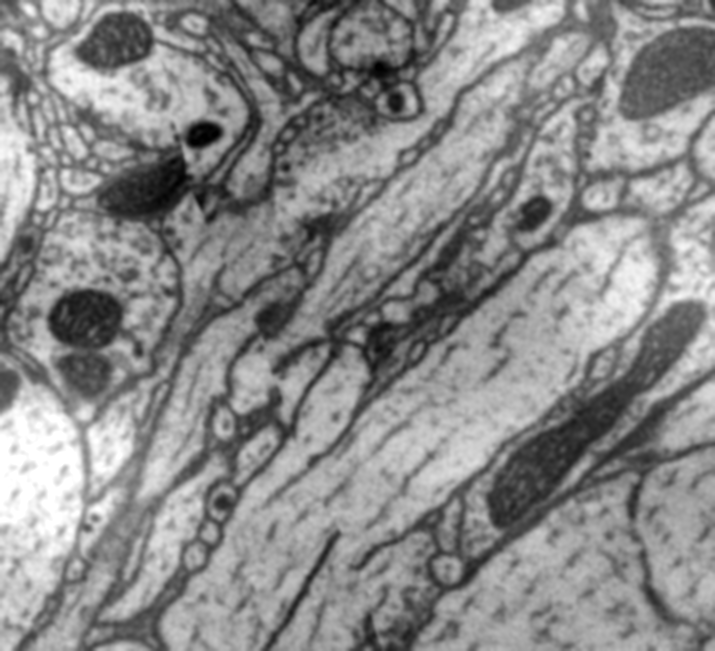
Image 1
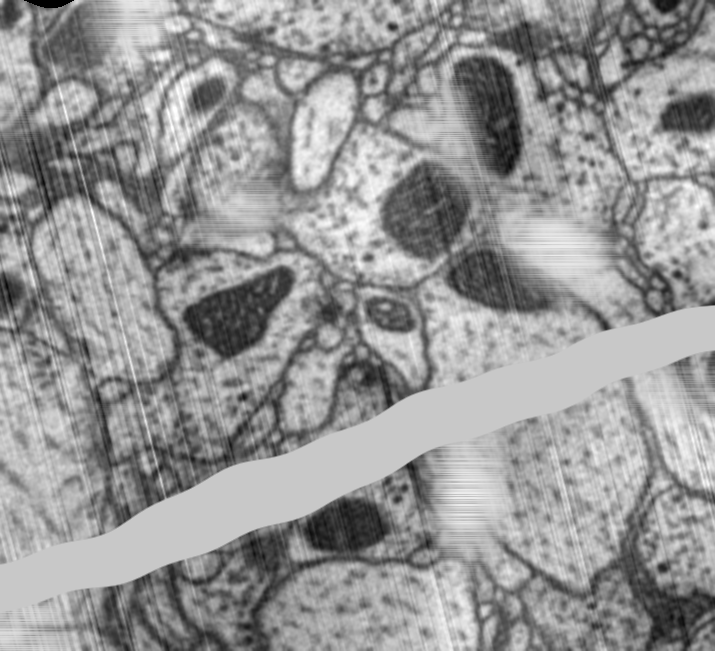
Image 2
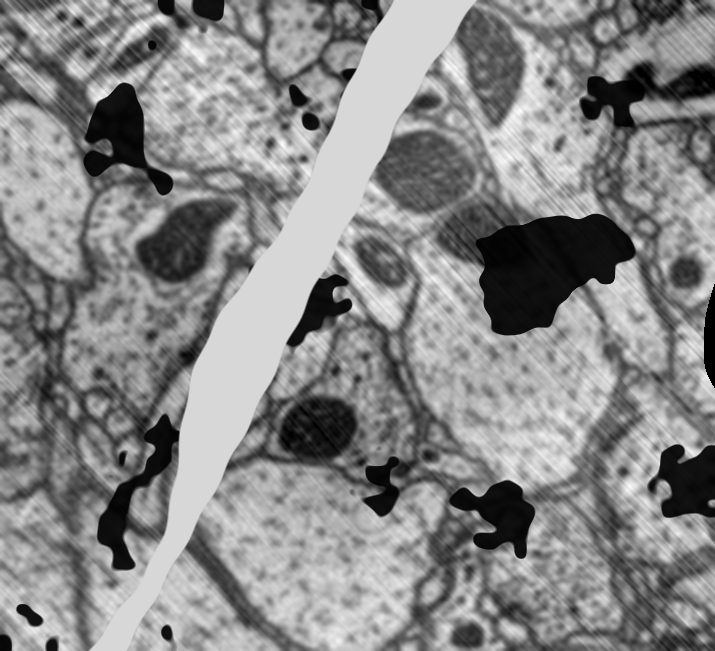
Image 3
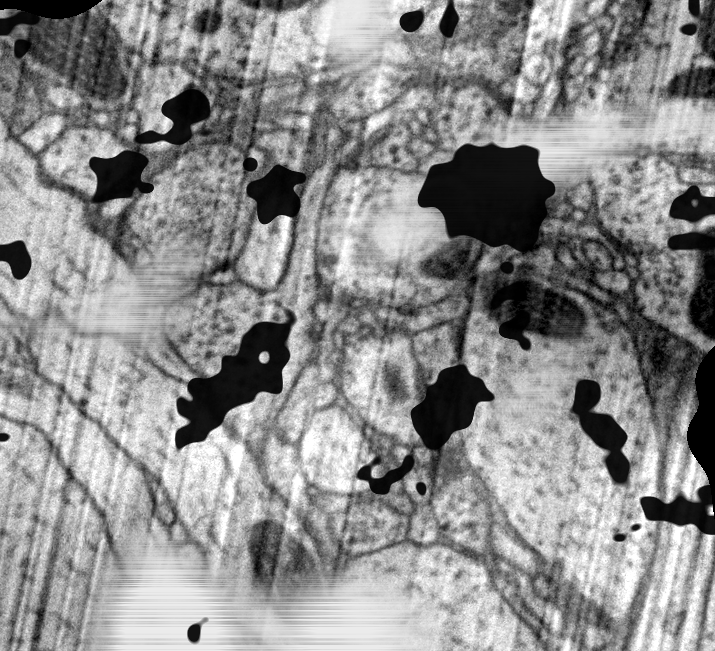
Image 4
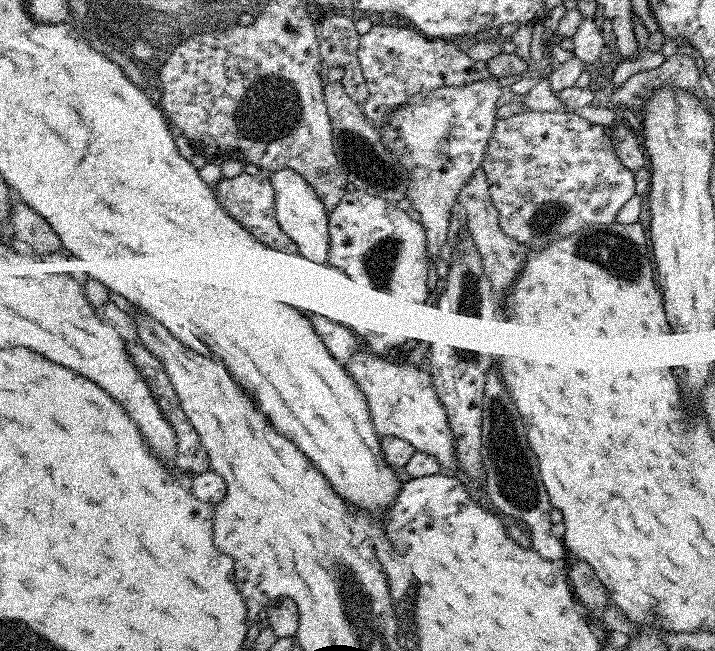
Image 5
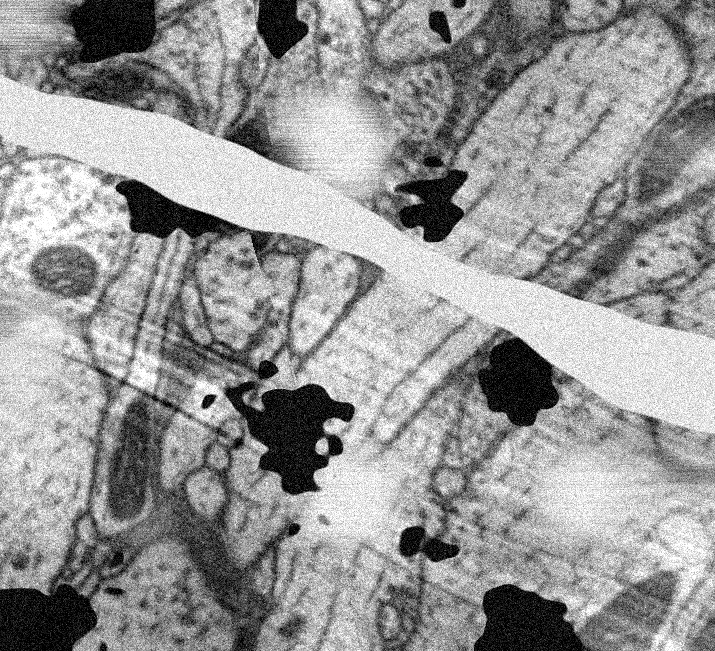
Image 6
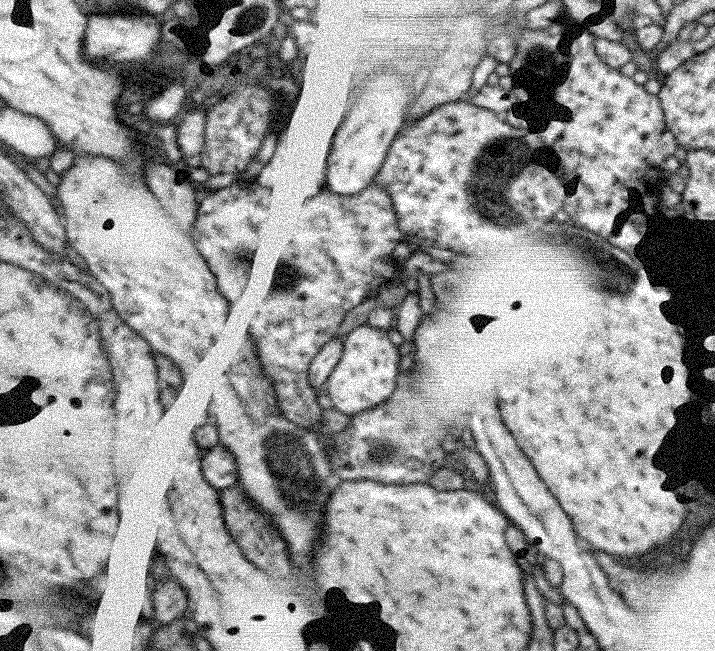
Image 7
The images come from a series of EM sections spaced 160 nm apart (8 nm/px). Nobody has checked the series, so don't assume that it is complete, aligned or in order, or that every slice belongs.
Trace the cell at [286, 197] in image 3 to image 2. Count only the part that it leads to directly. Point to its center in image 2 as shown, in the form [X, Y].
[391, 324]

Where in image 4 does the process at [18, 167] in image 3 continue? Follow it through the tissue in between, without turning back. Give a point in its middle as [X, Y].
[264, 570]

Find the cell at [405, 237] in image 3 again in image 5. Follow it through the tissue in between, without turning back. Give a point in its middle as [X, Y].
[442, 136]

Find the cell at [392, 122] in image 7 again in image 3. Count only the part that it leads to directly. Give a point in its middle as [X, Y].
[300, 31]

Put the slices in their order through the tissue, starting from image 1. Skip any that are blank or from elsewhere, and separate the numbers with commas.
1, 6, 5, 4, 7, 2, 3

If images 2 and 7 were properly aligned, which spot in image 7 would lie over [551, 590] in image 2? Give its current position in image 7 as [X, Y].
[585, 533]

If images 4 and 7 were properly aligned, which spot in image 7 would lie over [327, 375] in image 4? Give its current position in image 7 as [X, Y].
[387, 309]

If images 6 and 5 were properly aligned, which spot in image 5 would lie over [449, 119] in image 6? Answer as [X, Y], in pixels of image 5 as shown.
[184, 111]

